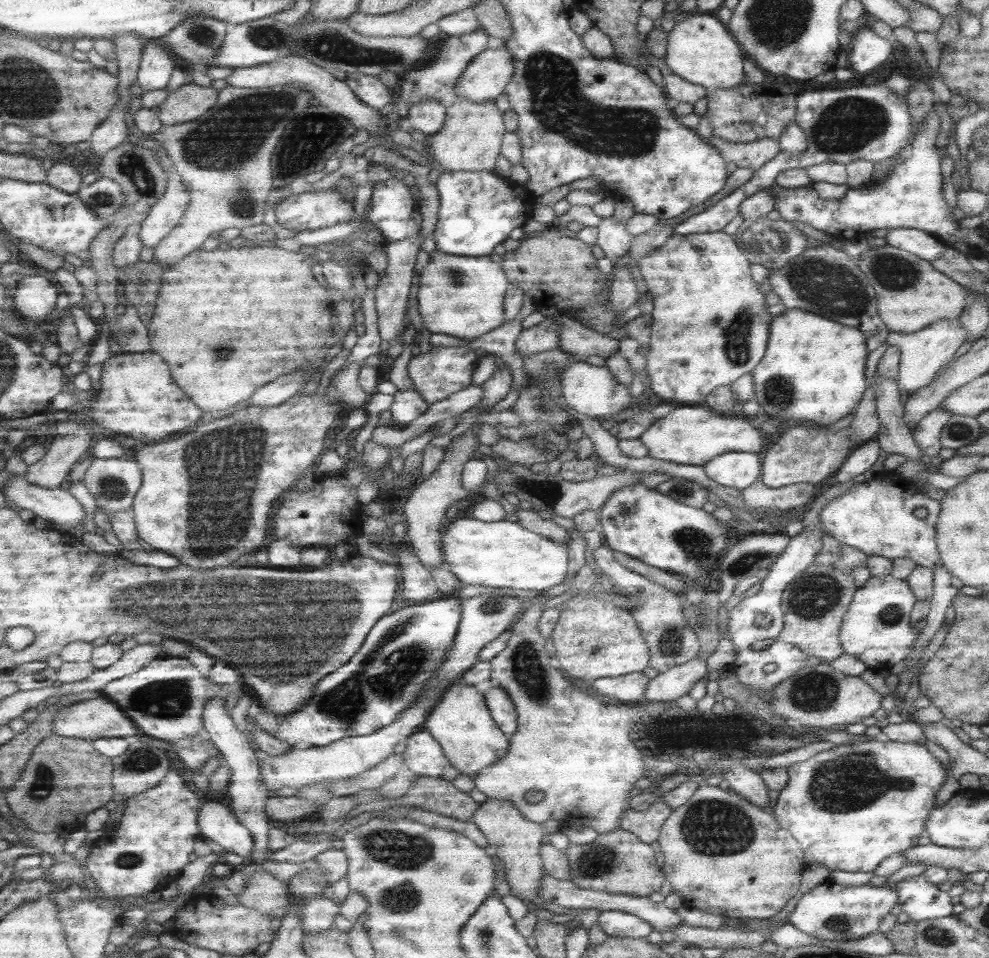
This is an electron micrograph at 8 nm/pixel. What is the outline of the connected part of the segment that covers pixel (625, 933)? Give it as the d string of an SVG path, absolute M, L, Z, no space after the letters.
M619 910L602 911L596 923L603 928L606 936L641 939L653 931L649 922Z

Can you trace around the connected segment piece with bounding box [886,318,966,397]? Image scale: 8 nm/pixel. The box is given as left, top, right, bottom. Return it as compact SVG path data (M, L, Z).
M958 318L937 320L927 328L908 334L889 332L886 340L888 346L897 346L900 349L897 383L905 397L929 385L936 378L936 374L954 358L956 350L966 341L965 337L966 331L962 329L962 323Z

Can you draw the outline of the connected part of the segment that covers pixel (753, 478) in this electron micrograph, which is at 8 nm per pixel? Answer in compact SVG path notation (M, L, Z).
M727 452L704 464L706 476L728 488L742 490L760 480L762 454Z

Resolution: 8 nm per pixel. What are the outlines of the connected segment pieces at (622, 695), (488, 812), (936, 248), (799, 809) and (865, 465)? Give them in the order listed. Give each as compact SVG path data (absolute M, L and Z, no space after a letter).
M641 672L630 673L625 676L605 677L594 680L592 688L602 694L616 698L620 702L638 702L645 698L644 691L650 680Z
M493 798L479 805L471 822L481 830L494 856L500 859L511 894L524 902L529 902L530 896L538 895L541 880L546 875L540 858L542 839L549 834L552 826L531 821L511 801Z
M897 228L887 231L885 240L888 245L909 252L931 263L946 249L947 244L936 235L925 230Z
M882 738L835 745L824 752L818 752L816 756L812 756L806 761L792 763L787 771L789 772L789 779L785 787L780 790L772 816L776 818L776 822L784 830L787 830L800 843L804 851L803 857L806 865L821 864L828 870L844 870L844 872L872 872L884 859L892 856L892 854L903 853L907 848L913 847L912 838L916 838L916 836L924 837L926 833L925 823L936 805L936 792L947 777L946 767L930 753L925 744L916 744L915 742L899 743Z
M876 439L865 442L856 449L852 449L851 453L836 470L836 473L833 474L836 484L848 482L854 476L864 474L880 458L880 449Z

